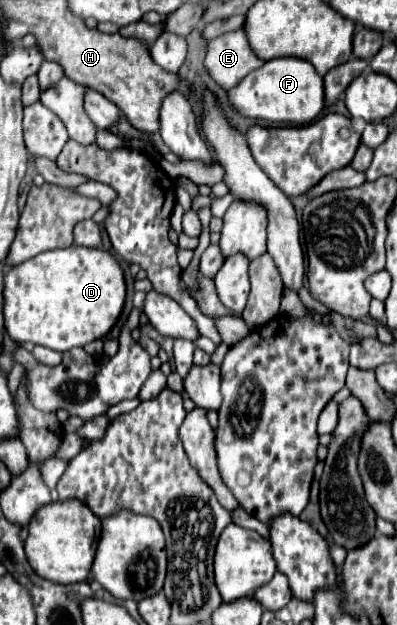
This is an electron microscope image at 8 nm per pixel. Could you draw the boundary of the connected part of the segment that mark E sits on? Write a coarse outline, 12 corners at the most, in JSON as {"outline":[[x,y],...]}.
{"outline":[[244,30],[208,42],[204,66],[224,90],[260,68]]}

